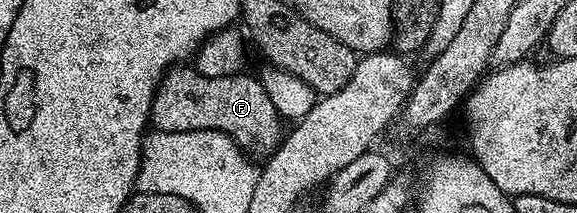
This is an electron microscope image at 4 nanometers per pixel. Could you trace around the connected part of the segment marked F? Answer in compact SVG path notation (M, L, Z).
M179 64L166 71L154 93L150 121L153 129L163 134L219 130L243 151L261 156L273 154L284 134L276 108L272 100L268 100L268 92L264 92L257 77L249 78L246 72L204 76L190 64Z

